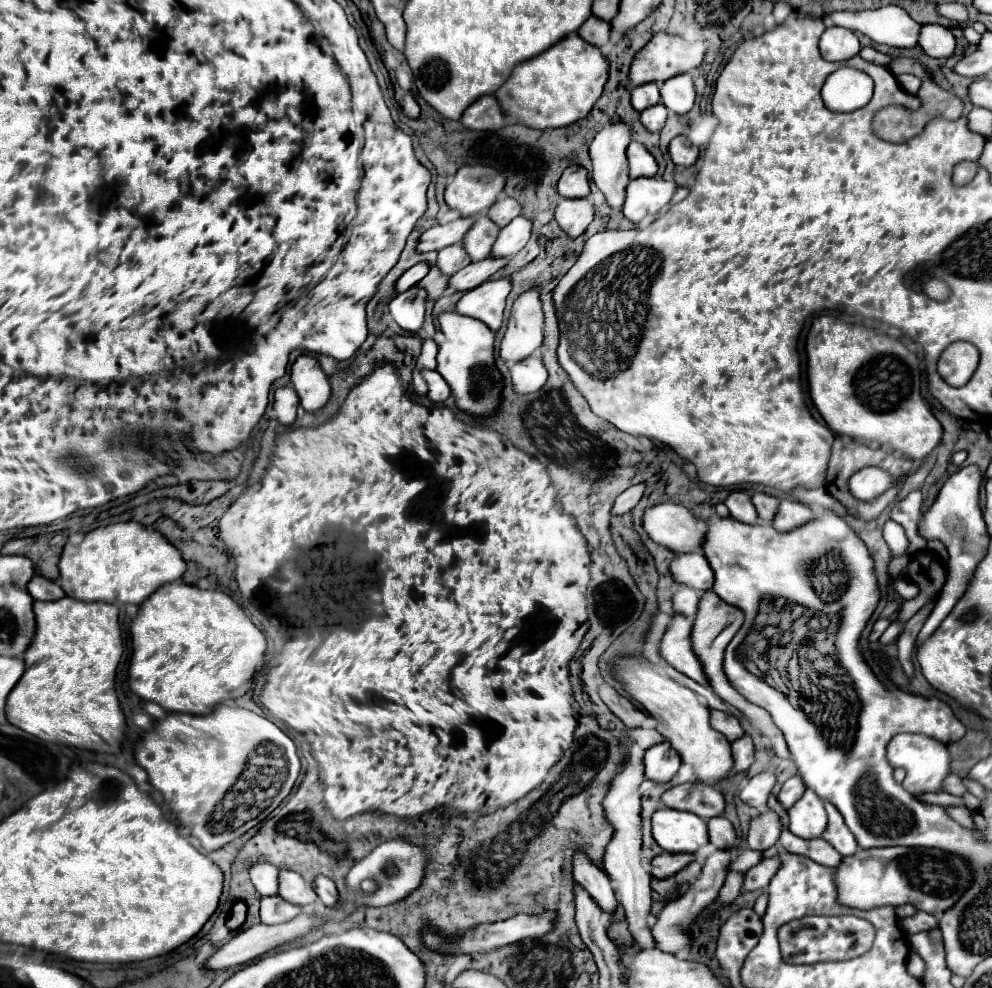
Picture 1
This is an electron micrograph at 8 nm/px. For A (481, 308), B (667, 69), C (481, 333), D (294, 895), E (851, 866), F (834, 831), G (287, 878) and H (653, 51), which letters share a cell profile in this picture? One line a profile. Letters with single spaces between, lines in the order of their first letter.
A
B H
C
D G
E
F

